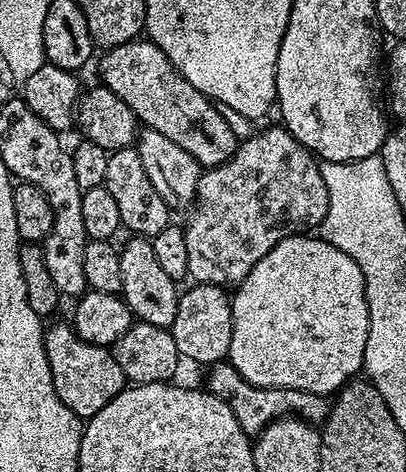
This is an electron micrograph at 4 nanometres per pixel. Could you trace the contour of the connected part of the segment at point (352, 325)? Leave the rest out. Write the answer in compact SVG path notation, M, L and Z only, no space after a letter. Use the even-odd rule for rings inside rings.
M296 235L281 239L234 290L231 310L233 335L227 357L231 366L257 387L335 395L362 370L365 343L369 339L365 279L354 259L345 255L345 251L337 251L322 236Z

